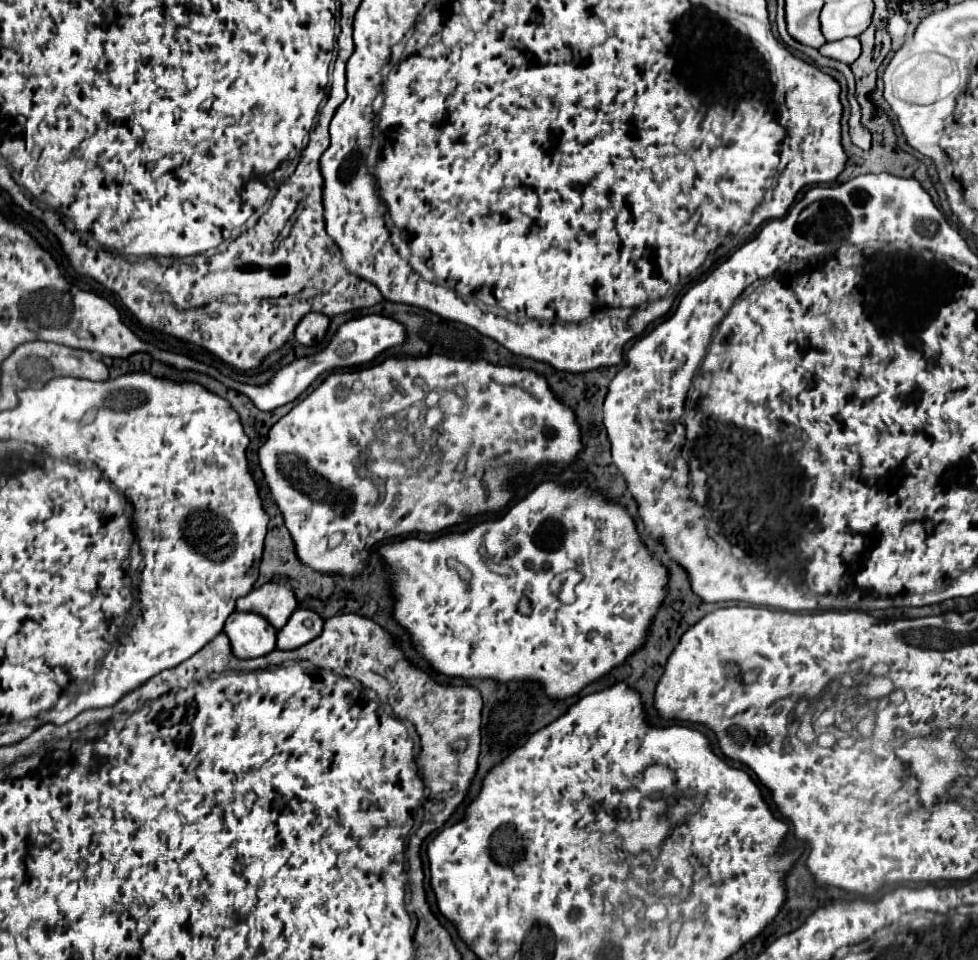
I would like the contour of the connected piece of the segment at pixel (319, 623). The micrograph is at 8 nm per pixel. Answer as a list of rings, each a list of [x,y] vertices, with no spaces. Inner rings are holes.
[[[297,608],[291,620],[277,632],[277,648],[279,650],[299,648],[315,640],[321,634],[321,628],[323,628],[323,618],[319,618],[319,614],[315,614],[313,610]]]

